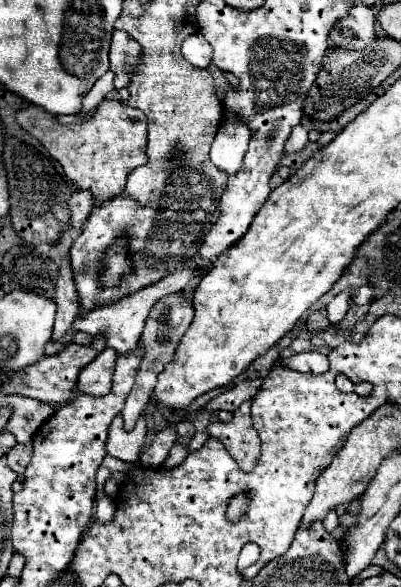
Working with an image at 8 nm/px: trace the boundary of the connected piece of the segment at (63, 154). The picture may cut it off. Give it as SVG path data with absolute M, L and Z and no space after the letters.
M104 99L96 107L96 115L80 125L60 125L54 115L44 113L36 105L28 105L16 115L18 125L36 137L52 159L56 159L66 177L84 191L94 195L94 205L102 205L108 199L120 195L126 187L126 177L132 169L146 165L146 141L148 141L148 123L142 111L128 107L120 101Z

